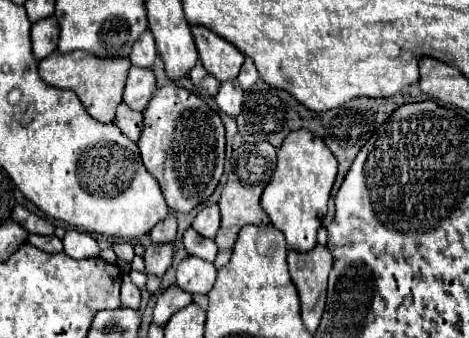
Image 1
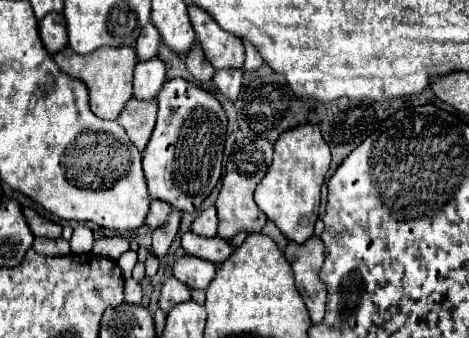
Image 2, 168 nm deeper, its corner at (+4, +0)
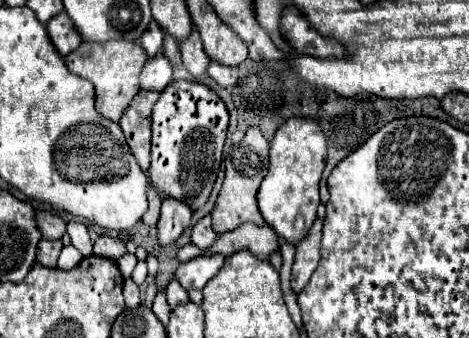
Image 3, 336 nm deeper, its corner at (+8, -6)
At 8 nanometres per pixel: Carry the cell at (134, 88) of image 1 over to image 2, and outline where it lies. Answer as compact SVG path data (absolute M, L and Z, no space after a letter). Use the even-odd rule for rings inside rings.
M160 57L140 61L134 69L134 97L154 99L166 81L166 63Z

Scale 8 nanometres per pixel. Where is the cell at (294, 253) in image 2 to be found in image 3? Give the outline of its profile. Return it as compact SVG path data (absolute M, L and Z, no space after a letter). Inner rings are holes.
M316 219L316 223L302 239L302 243L296 245L296 257L294 257L292 275L290 275L290 287L296 295L304 289L304 285L312 277L320 261L320 235L322 235L322 221Z

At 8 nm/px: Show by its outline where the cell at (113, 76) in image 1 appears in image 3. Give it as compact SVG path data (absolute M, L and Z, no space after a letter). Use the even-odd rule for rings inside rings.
M108 41L106 45L96 43L82 43L76 51L64 57L64 63L70 73L76 73L88 79L96 89L96 111L112 121L120 121L122 113L138 93L138 75L146 63L146 53L142 51L140 43L134 41Z

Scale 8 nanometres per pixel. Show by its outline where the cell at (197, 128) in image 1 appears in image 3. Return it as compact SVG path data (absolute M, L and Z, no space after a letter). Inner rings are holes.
M194 81L168 83L152 109L152 163L148 179L156 191L164 197L188 203L194 211L200 209L212 191L220 169L226 127L226 105L210 87Z

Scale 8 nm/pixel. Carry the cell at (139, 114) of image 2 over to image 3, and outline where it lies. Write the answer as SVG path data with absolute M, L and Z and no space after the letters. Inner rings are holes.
M140 91L134 101L128 105L120 119L120 127L126 135L126 143L130 145L132 155L138 165L148 171L150 167L150 113L158 99L158 93Z

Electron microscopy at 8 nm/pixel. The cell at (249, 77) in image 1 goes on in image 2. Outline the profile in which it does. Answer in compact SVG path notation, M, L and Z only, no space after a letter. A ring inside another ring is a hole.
M246 41L244 47L246 47L246 61L244 61L244 69L258 69L258 67L264 63L264 59L262 59L260 53L258 53L258 49L256 49L250 41Z

